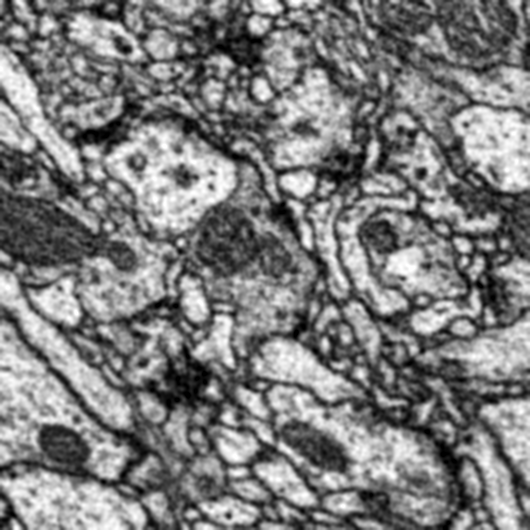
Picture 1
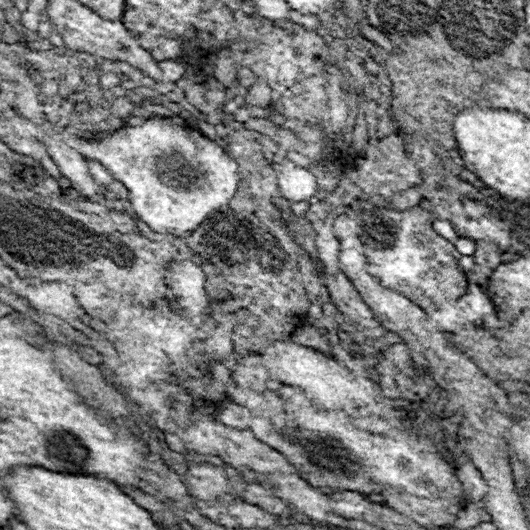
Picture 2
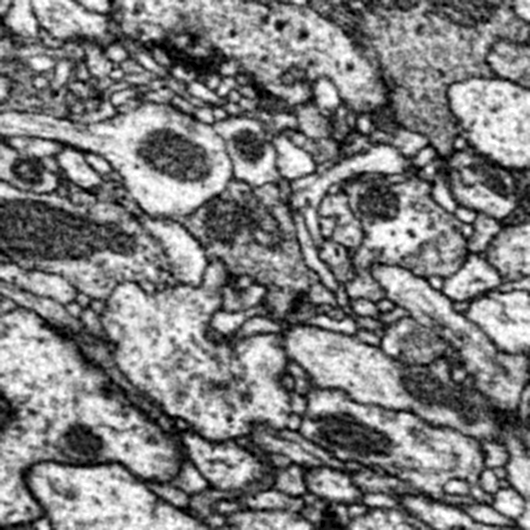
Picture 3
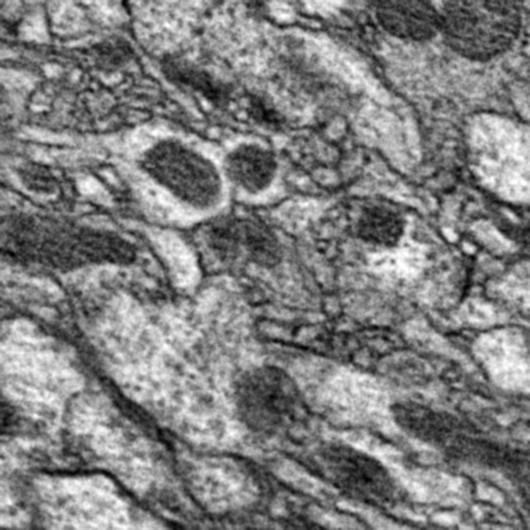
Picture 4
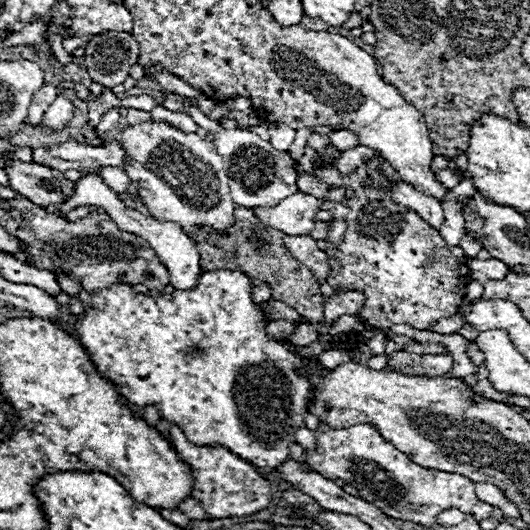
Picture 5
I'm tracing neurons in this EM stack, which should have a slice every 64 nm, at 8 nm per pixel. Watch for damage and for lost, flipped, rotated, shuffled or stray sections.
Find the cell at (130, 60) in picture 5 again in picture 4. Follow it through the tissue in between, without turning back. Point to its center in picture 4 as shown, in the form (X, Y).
(107, 62)

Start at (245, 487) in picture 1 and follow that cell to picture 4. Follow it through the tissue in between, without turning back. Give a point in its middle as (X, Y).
(285, 505)

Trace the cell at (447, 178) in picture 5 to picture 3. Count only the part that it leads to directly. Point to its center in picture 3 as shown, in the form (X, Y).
(426, 156)

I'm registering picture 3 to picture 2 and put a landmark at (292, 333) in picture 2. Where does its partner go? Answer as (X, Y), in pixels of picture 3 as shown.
(296, 311)

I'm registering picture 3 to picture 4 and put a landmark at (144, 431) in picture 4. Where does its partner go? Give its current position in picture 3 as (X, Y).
(155, 418)

